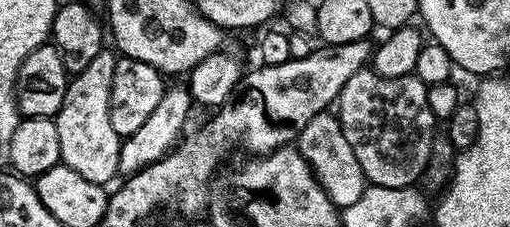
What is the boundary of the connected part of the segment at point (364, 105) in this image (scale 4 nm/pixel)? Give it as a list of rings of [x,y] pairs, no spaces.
[[[370,67],[352,75],[341,89],[336,113],[369,184],[407,189],[427,172],[436,140],[434,127],[438,124],[428,103],[428,89],[414,74],[386,77]]]

